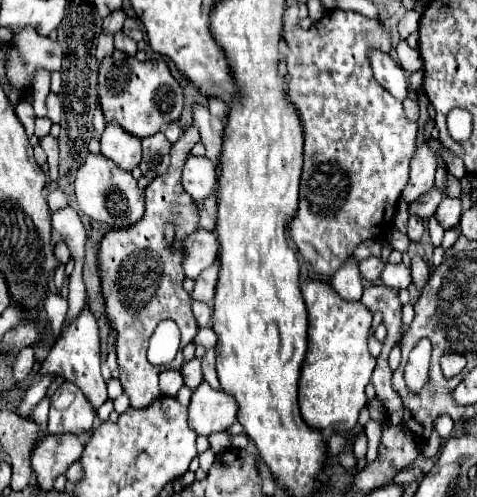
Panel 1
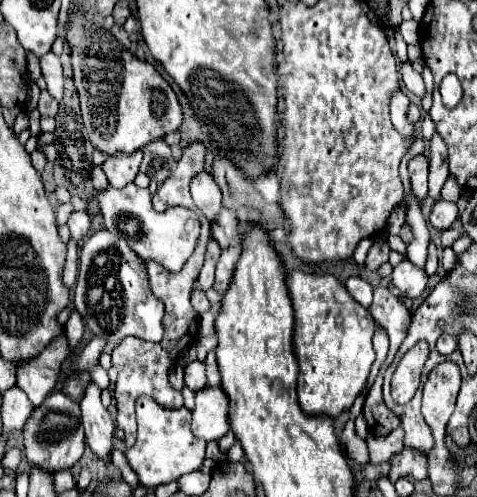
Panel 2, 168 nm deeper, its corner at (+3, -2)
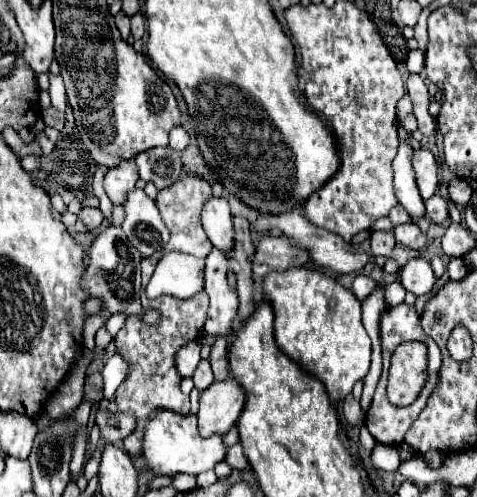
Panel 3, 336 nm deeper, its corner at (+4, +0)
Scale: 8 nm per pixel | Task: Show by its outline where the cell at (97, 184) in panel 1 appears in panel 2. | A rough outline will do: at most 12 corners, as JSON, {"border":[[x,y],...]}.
{"border":[[134,183],[94,197],[106,229],[144,261],[180,271],[200,219],[152,207]]}

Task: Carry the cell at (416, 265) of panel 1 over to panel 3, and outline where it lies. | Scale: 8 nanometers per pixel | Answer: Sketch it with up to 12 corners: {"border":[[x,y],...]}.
{"border":[[399,127],[393,159],[395,197],[411,221],[425,217],[415,187],[409,133]]}

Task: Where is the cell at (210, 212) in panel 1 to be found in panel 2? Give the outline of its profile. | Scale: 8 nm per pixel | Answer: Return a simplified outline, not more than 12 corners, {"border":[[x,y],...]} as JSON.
{"border":[[222,209],[212,237],[222,249],[242,239],[236,213]]}

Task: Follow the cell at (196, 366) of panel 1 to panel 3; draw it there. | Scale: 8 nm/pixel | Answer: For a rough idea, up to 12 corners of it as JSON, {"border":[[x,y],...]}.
{"border":[[201,361],[193,373],[199,391],[213,383],[209,361]]}

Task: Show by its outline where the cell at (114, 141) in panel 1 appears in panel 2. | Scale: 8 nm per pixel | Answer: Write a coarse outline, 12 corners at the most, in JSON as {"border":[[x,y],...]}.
{"border":[[142,151],[108,157],[110,185],[122,189],[136,179]]}

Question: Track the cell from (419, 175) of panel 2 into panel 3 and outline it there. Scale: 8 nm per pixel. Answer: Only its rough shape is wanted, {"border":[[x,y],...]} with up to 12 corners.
{"border":[[427,149],[413,153],[419,193],[427,201],[437,191],[437,161]]}

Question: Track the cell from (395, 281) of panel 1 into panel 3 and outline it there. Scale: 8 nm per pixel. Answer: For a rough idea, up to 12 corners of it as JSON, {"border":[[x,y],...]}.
{"border":[[423,257],[401,267],[401,283],[413,295],[427,295],[435,283]]}

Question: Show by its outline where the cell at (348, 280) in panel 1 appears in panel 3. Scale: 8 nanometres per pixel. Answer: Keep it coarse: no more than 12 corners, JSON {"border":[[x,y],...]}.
{"border":[[367,275],[353,279],[351,291],[359,301],[373,291],[375,281]]}

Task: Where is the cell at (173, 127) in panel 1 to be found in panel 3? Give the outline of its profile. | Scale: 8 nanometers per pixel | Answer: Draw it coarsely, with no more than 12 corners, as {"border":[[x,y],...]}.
{"border":[[181,125],[171,129],[169,147],[183,151],[189,135]]}

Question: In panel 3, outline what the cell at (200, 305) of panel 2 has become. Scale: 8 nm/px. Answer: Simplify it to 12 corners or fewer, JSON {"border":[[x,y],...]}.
{"border":[[165,253],[145,289],[155,299],[203,291],[205,261]]}

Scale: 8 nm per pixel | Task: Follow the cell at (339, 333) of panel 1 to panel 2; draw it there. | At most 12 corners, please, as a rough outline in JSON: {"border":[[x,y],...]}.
{"border":[[286,275],[298,401],[338,417],[374,363],[372,315],[334,275]]}

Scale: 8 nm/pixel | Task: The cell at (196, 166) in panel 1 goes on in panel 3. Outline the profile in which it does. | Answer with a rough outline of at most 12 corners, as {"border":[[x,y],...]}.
{"border":[[211,197],[201,213],[211,243],[229,251],[233,215],[223,197]]}

